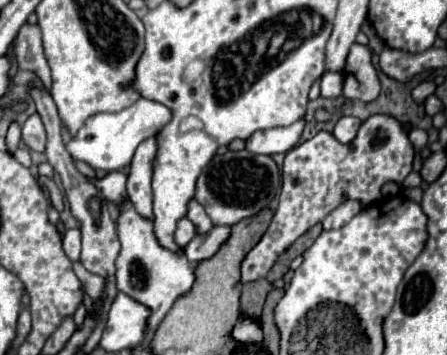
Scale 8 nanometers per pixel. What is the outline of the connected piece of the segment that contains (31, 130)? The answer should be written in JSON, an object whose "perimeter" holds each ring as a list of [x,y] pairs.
{"perimeter":[[[34,113],[26,119],[26,123],[22,125],[22,139],[24,143],[34,149],[34,151],[44,151],[44,145],[46,145],[46,131],[44,131],[44,125],[40,121],[40,115]]]}

